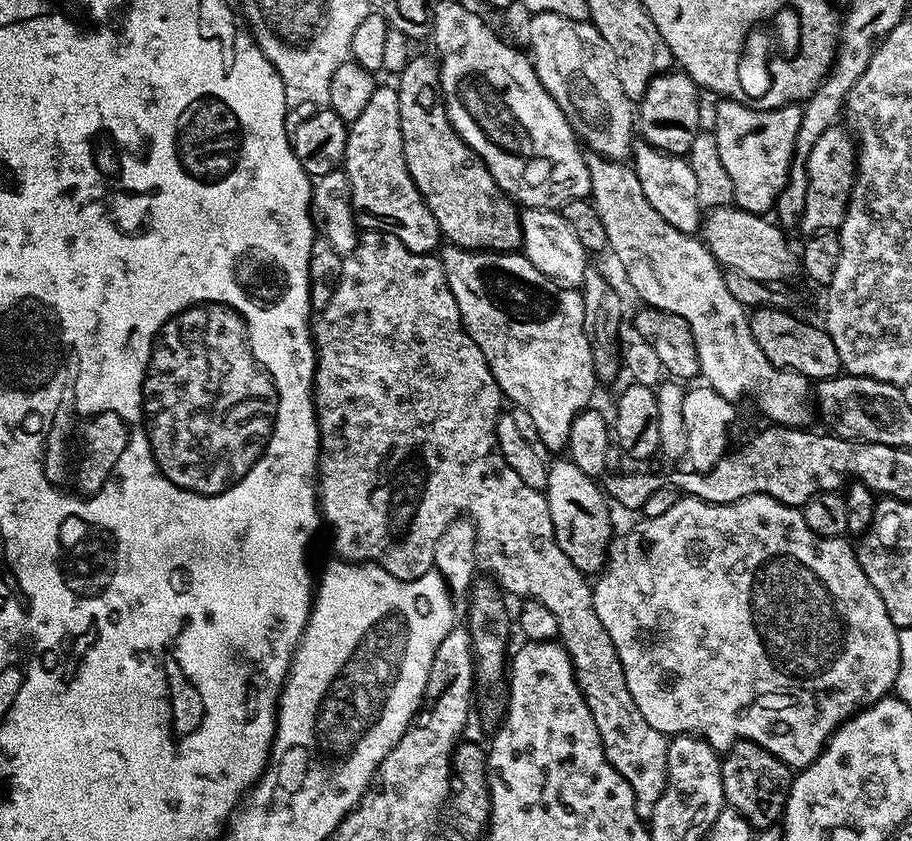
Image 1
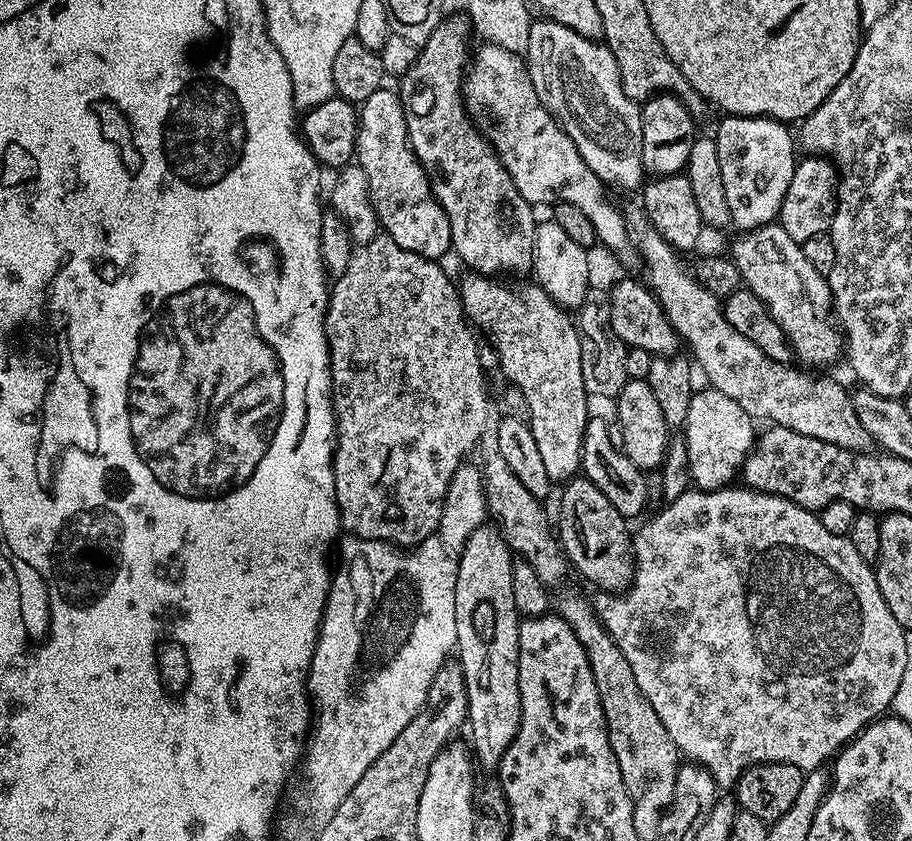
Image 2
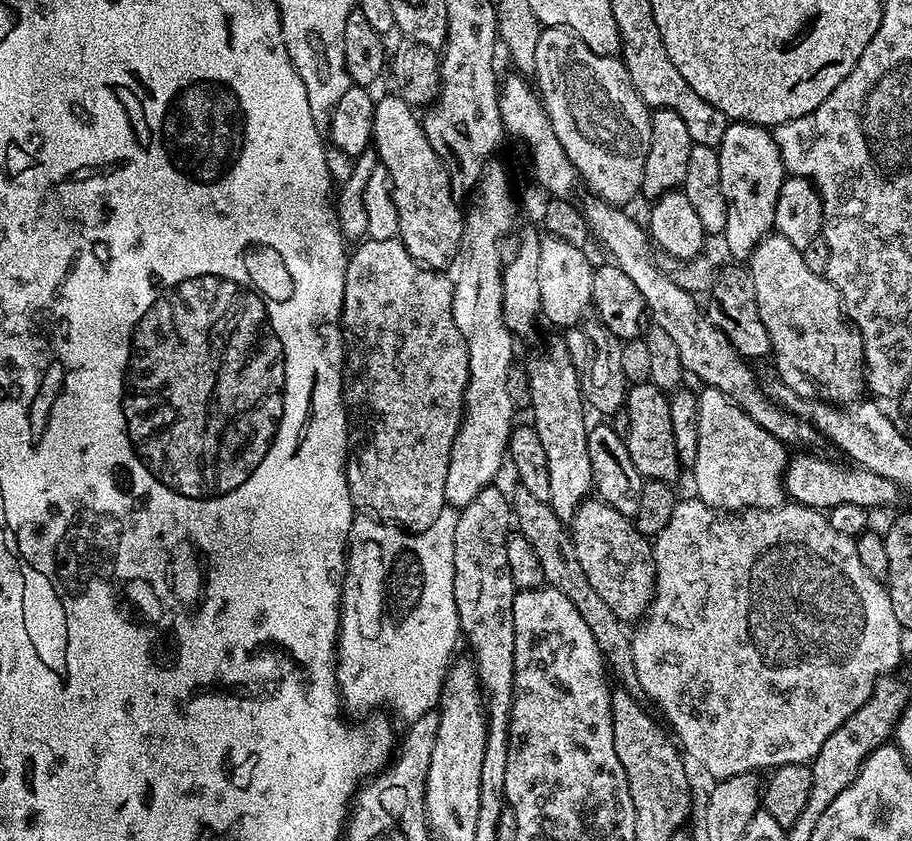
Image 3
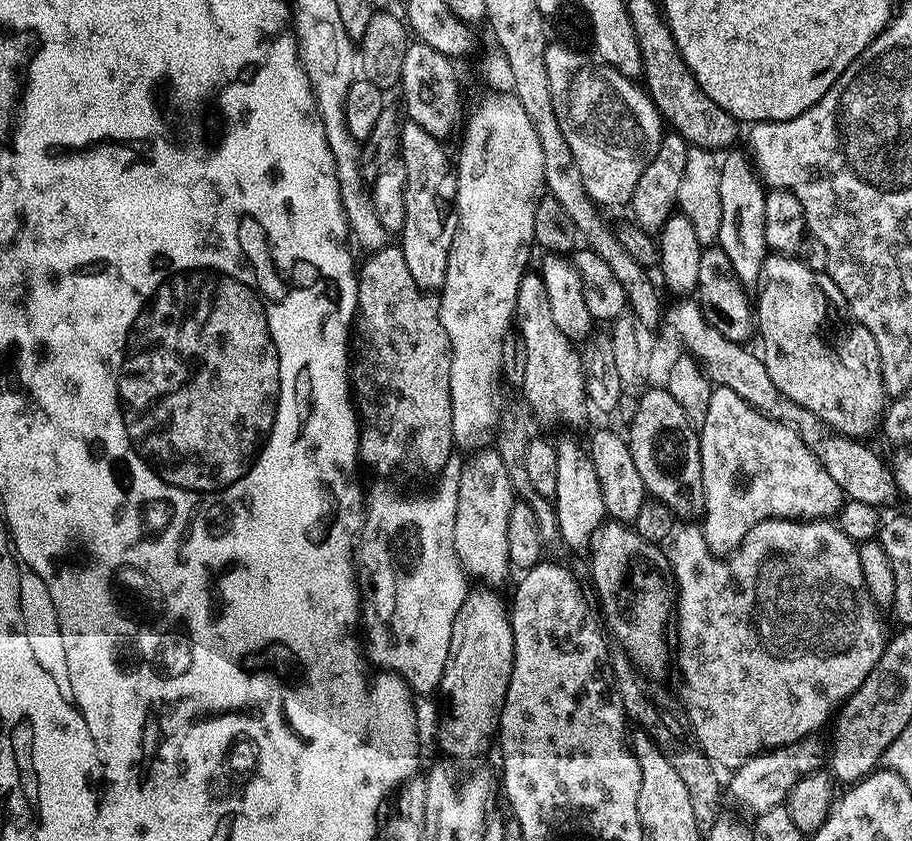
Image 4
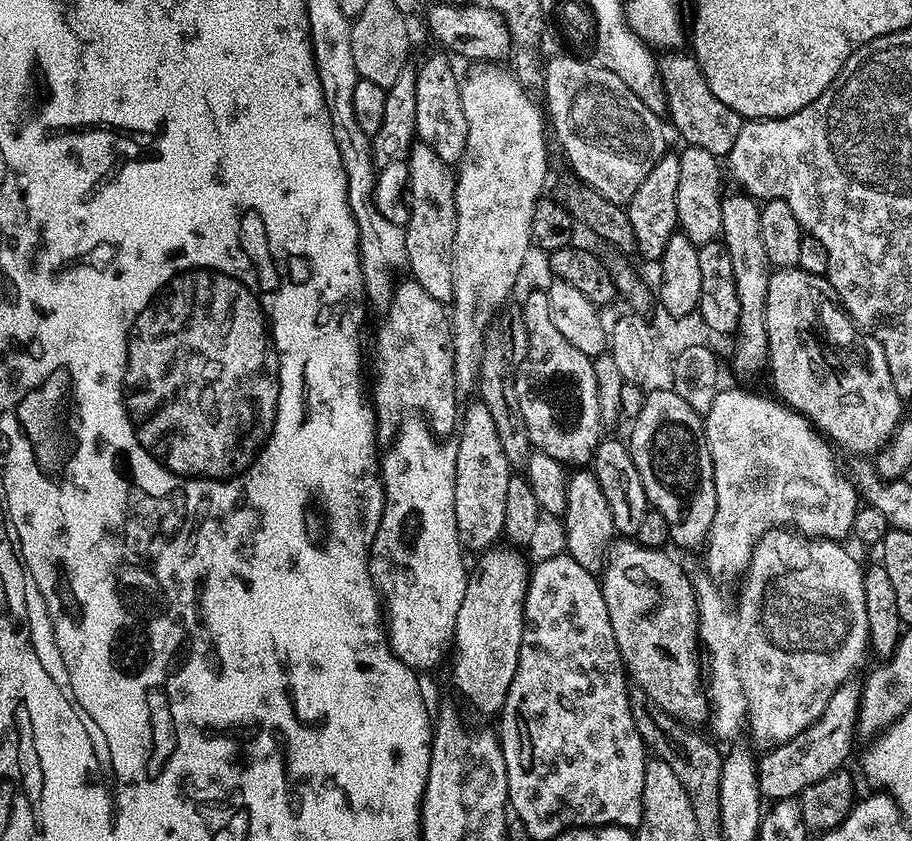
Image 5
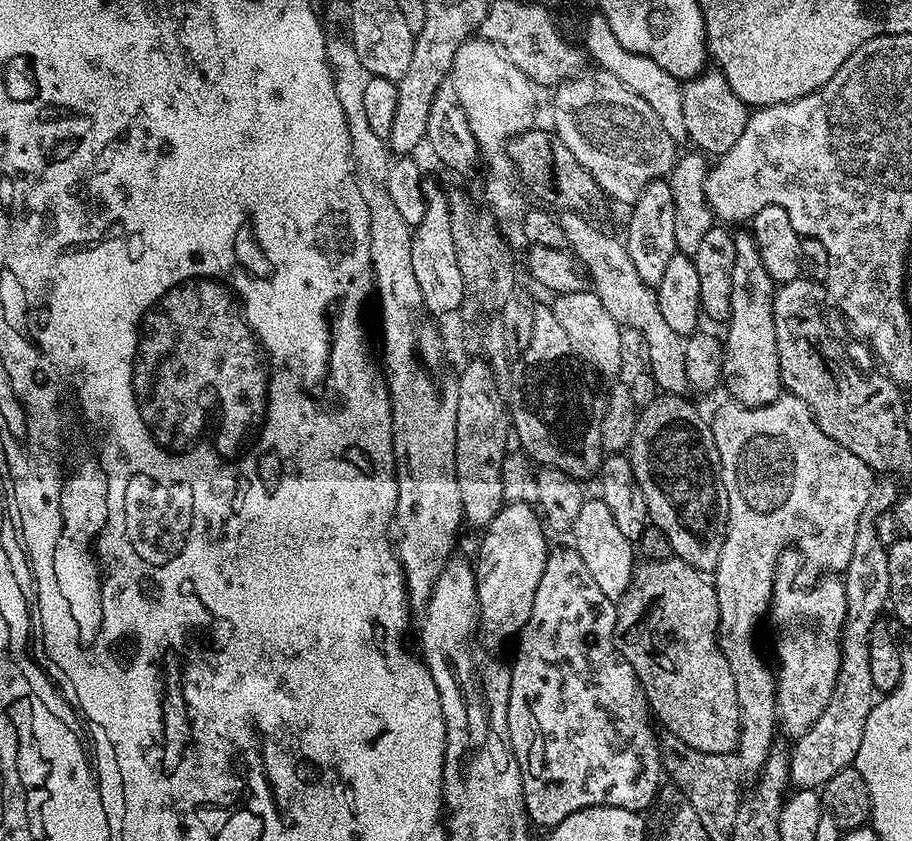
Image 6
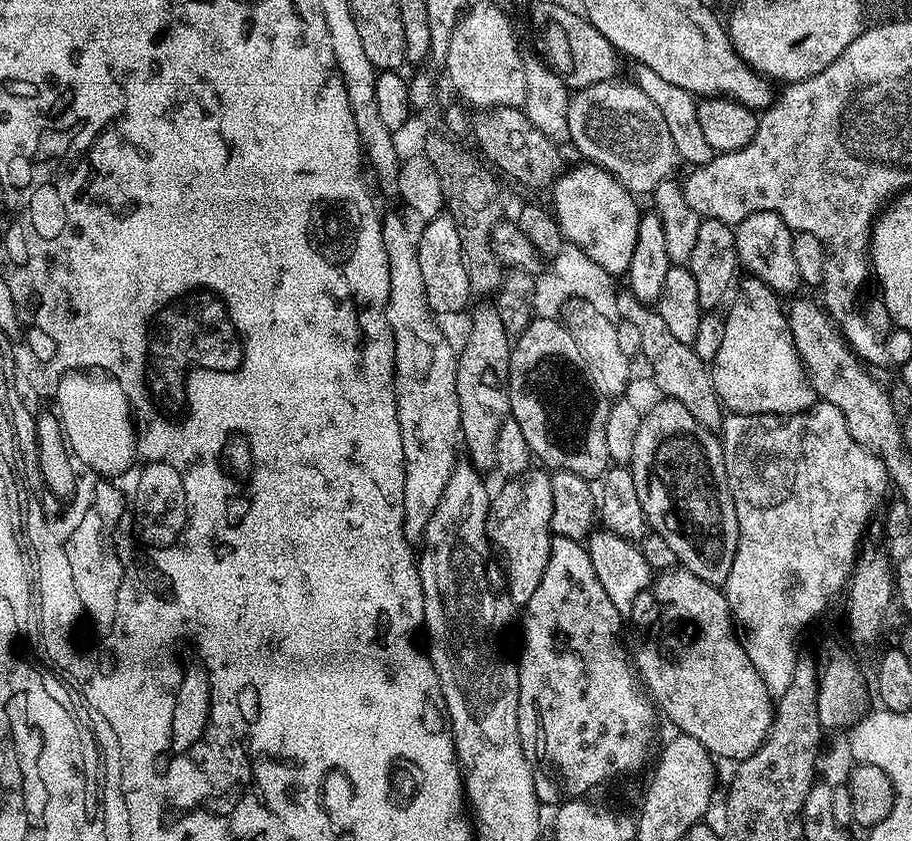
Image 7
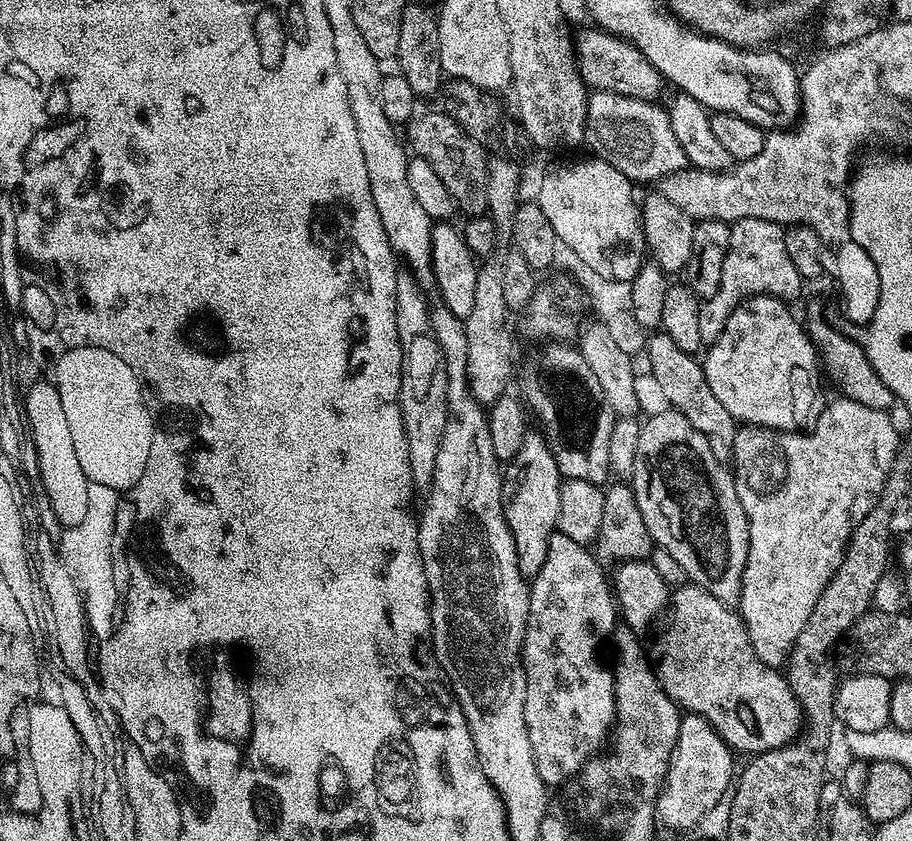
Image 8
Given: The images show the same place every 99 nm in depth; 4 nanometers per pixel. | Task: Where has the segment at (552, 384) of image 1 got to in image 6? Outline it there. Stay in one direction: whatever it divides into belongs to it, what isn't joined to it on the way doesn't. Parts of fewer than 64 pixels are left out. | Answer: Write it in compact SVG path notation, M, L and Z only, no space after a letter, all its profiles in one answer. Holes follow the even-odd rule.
M584 499L582 508L578 510L578 518L574 518L570 539L571 547L582 557L586 570L594 577L594 582L601 588L602 594L606 594L606 598L613 602L618 602L632 580L634 544L633 541L622 538L622 533L618 530L618 525L615 524L604 500Z

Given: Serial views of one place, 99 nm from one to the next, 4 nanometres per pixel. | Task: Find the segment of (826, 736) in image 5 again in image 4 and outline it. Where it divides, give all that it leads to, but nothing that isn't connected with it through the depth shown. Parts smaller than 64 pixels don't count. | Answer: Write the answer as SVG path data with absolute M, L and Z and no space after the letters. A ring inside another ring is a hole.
M808 738L798 744L788 744L782 748L765 750L751 756L741 768L735 769L726 780L726 796L736 803L740 812L749 818L766 814L766 810L781 807L787 801L790 790L806 774L821 771L826 760L826 748L815 744L815 739Z

